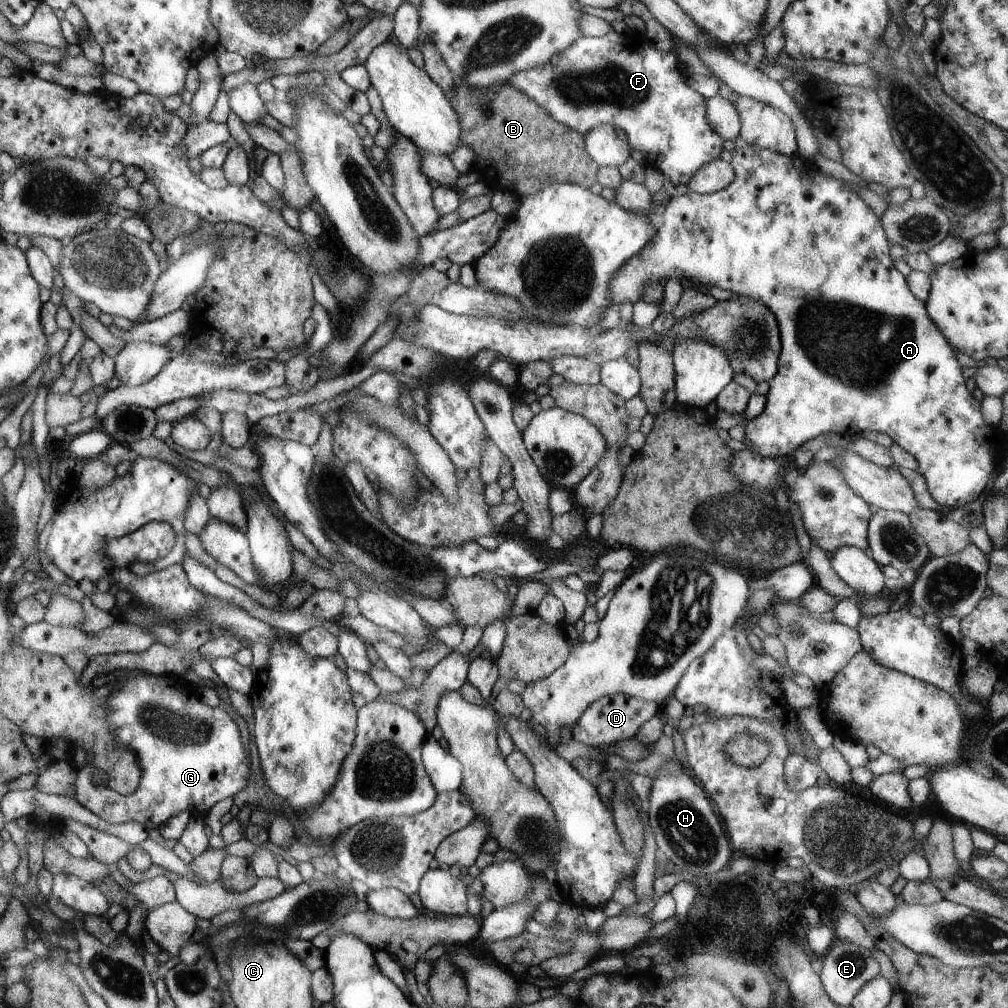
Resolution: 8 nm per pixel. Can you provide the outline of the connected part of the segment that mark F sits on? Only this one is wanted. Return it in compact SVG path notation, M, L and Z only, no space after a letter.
M612 30L606 33L603 37L580 37L574 44L570 45L570 48L563 50L560 54L554 55L547 65L543 67L536 67L522 71L521 73L515 73L510 79L508 84L516 87L519 91L528 95L534 102L537 102L542 108L545 108L553 117L556 122L562 123L564 126L570 127L572 130L577 130L583 136L592 130L595 126L601 124L612 125L616 129L622 129L626 134L626 141L630 148L644 152L648 154L646 158L646 166L651 166L656 170L662 172L668 179L671 180L675 186L679 184L688 184L690 179L694 176L697 170L701 169L702 165L712 162L713 160L720 159L720 153L724 151L722 144L724 139L719 137L714 129L710 126L707 119L706 101L701 94L698 94L695 90L692 90L686 84L686 77L683 78L682 74L678 72L678 56L676 51L670 51L662 53L651 45L643 34L619 34Z

